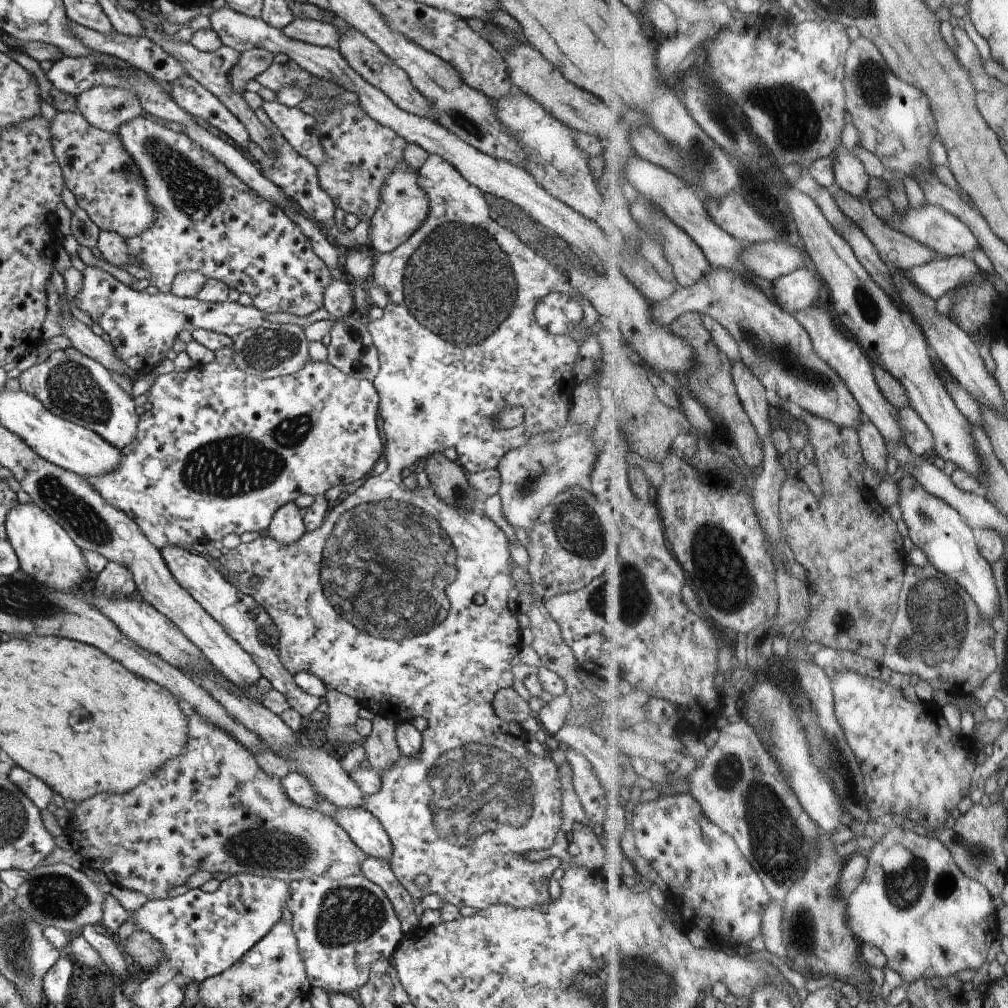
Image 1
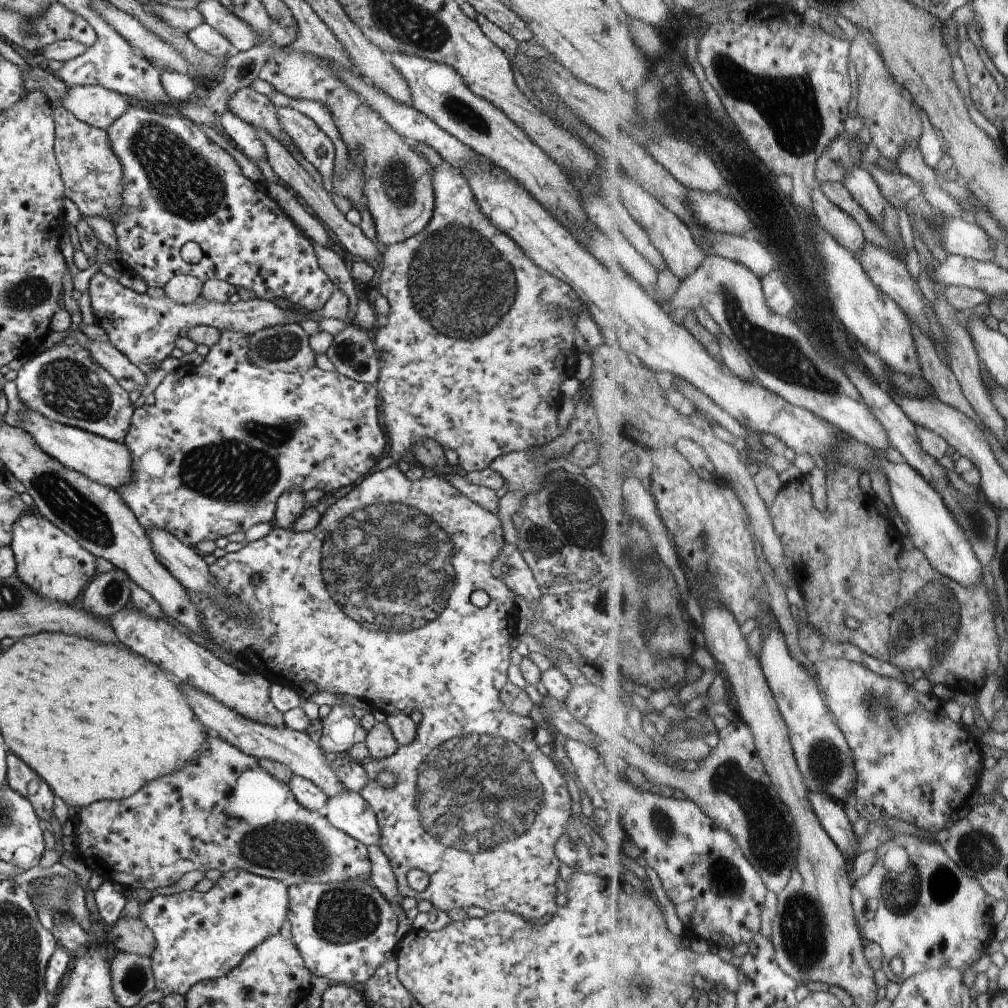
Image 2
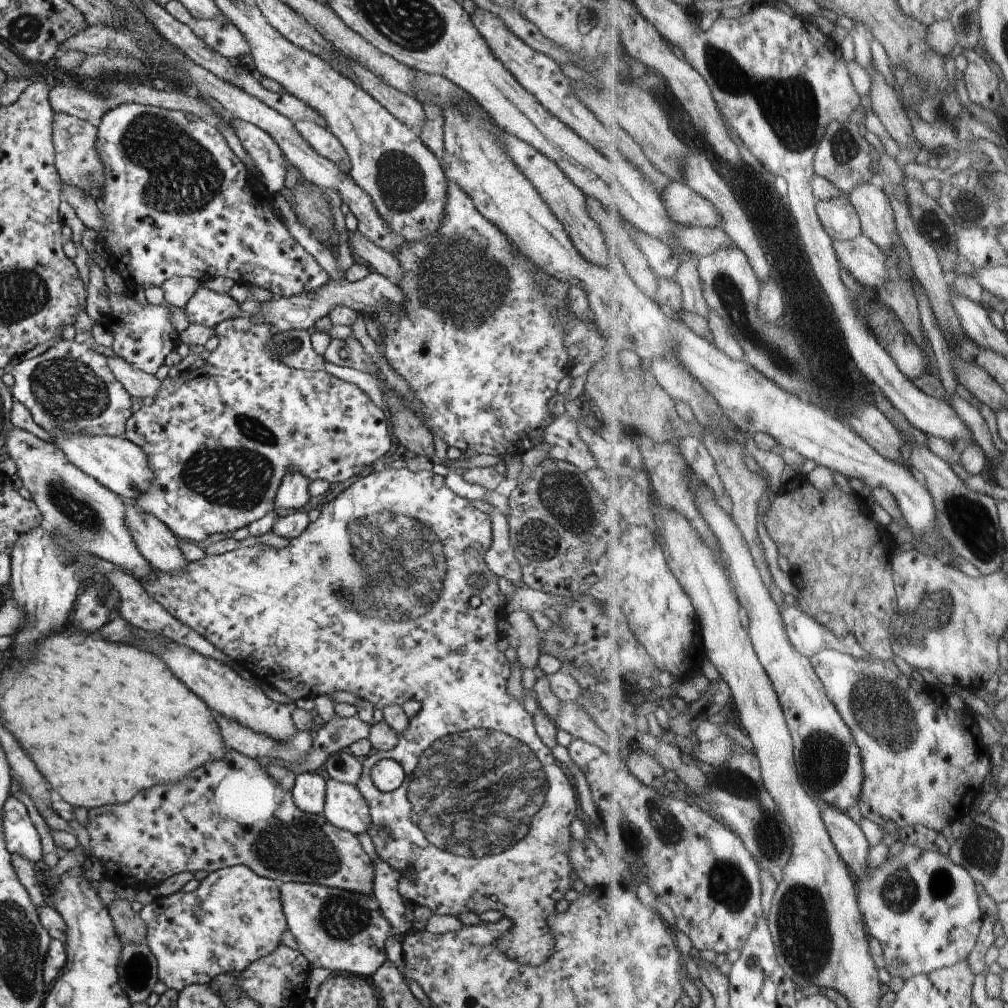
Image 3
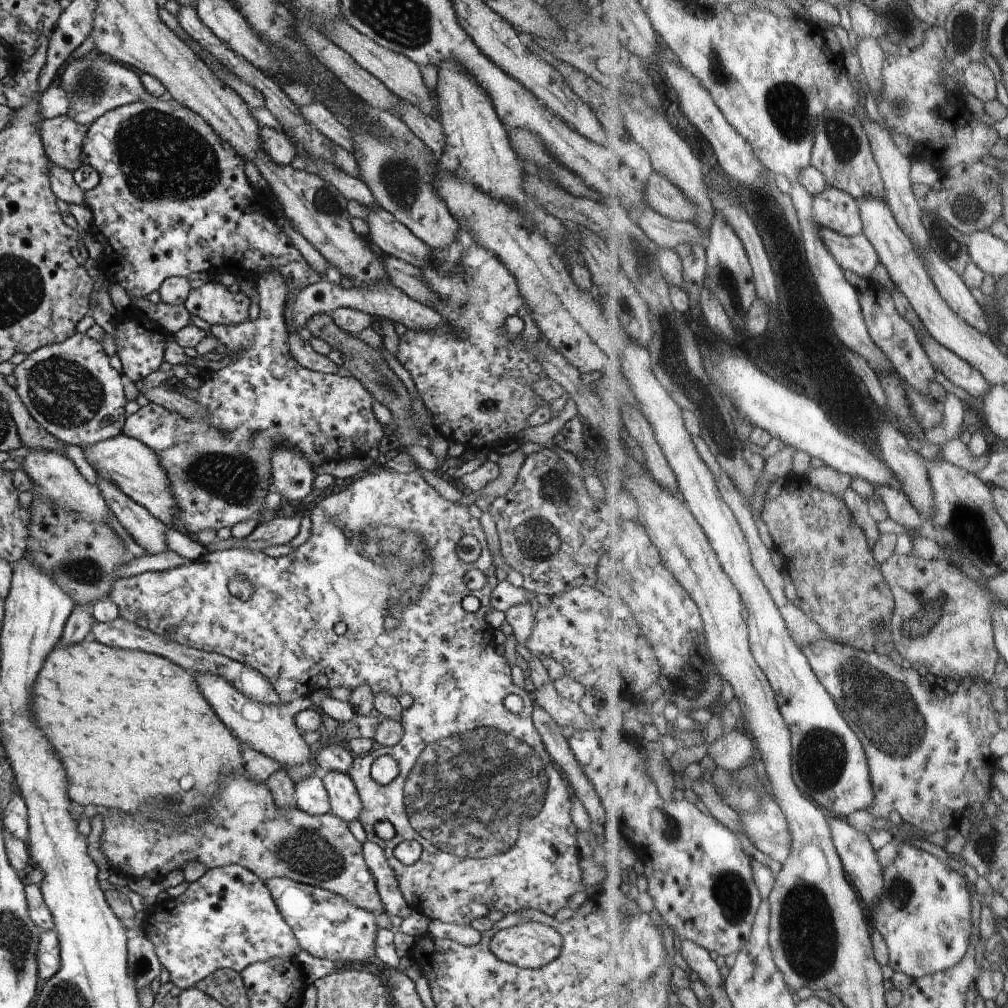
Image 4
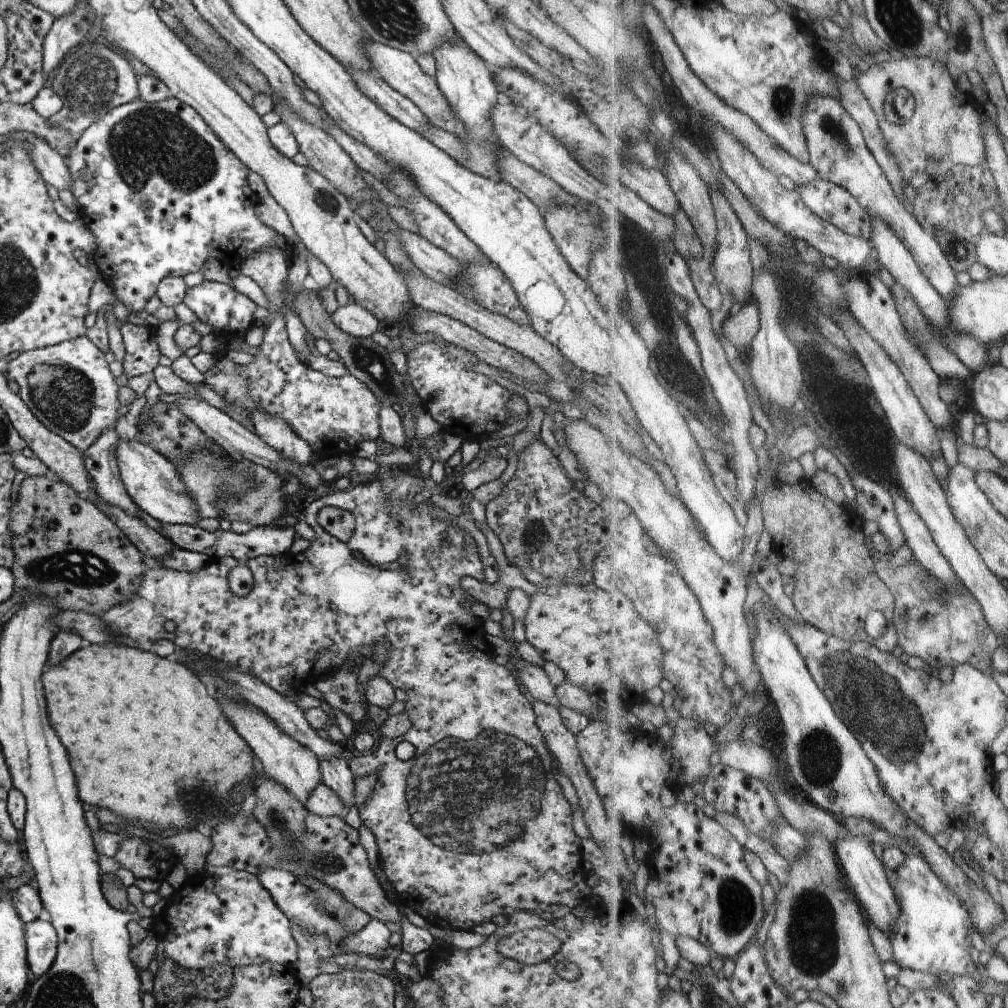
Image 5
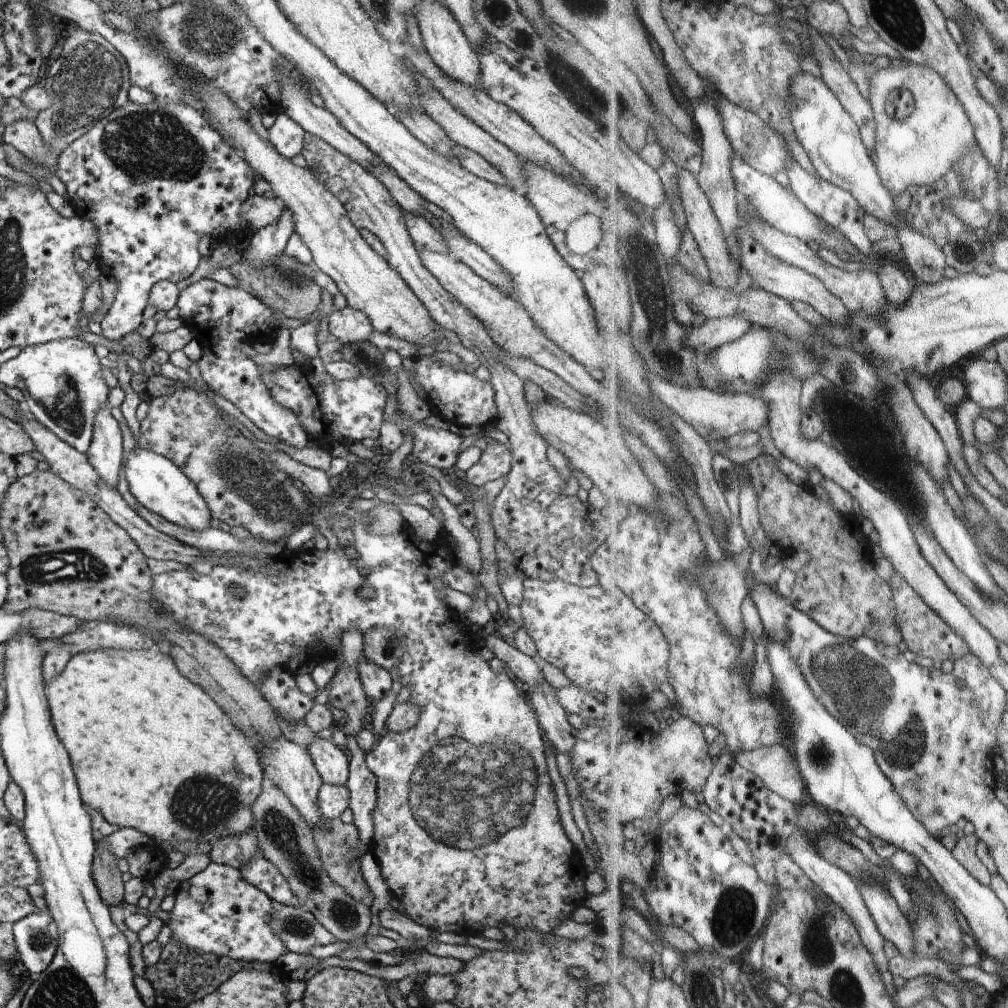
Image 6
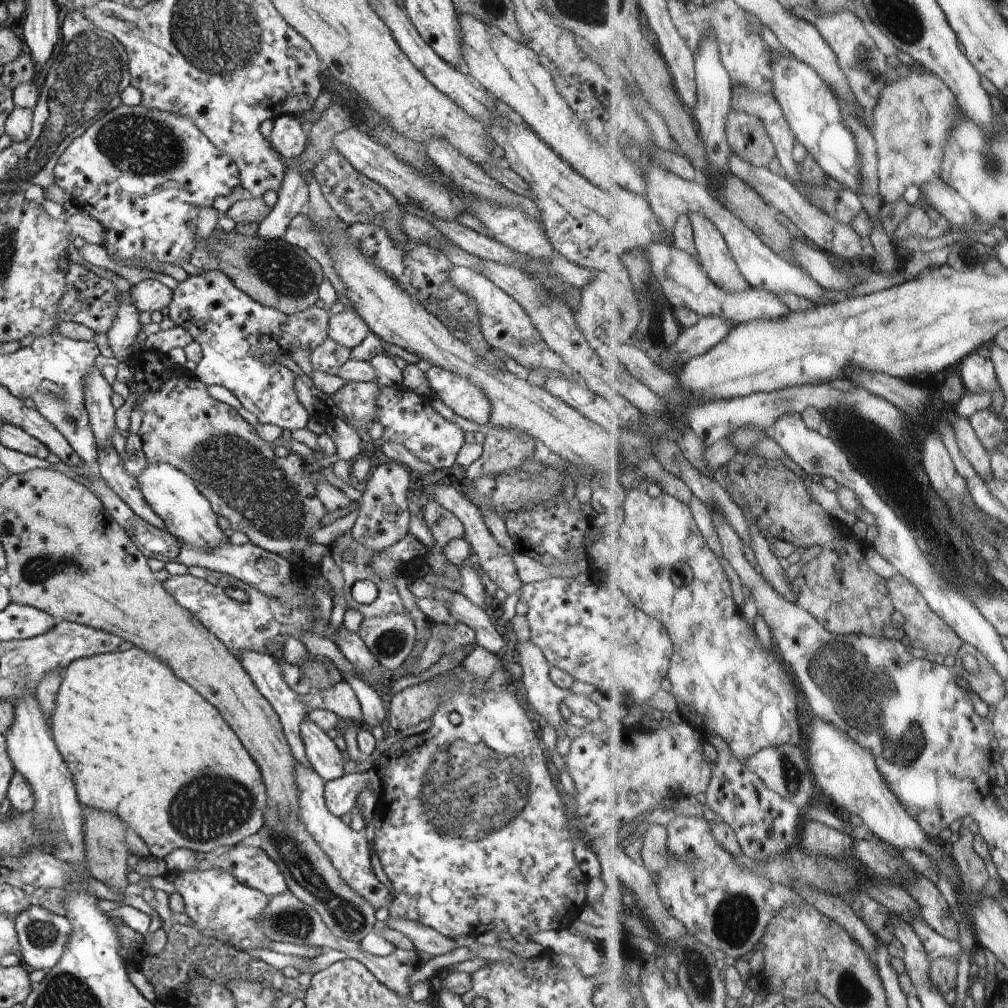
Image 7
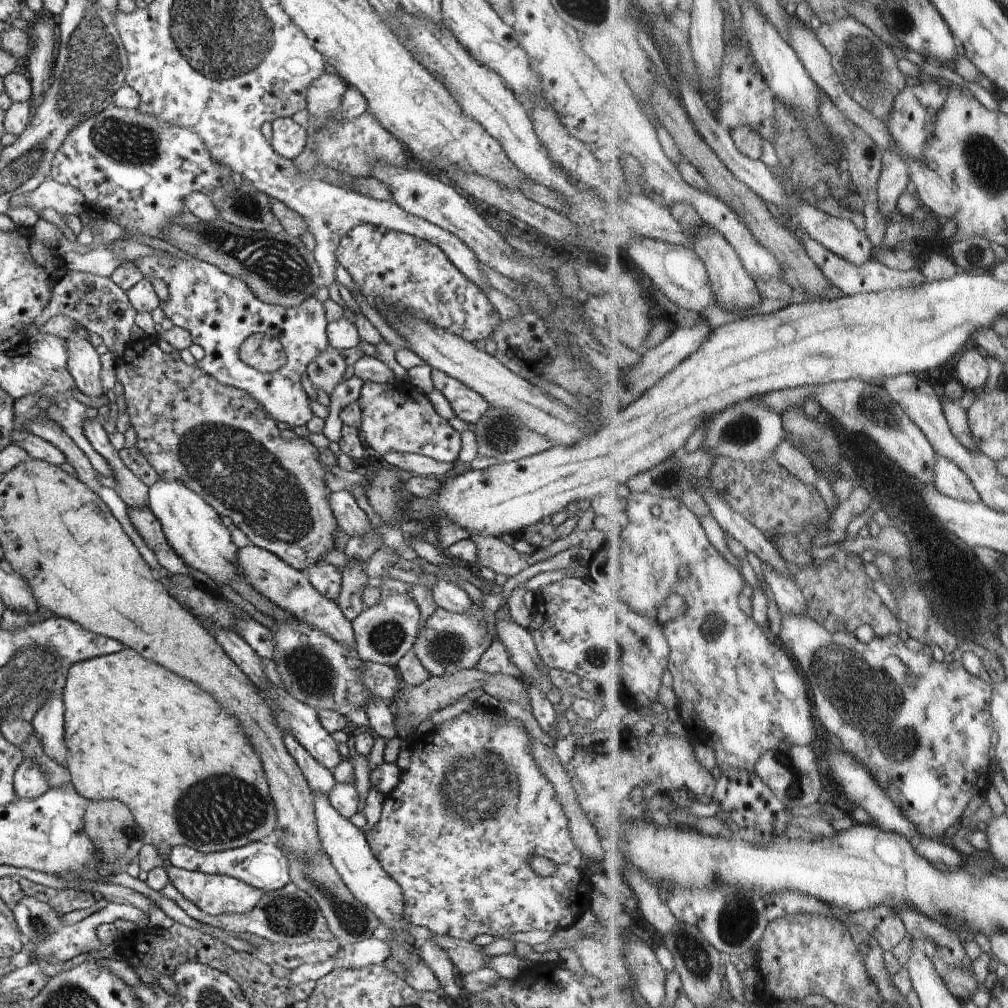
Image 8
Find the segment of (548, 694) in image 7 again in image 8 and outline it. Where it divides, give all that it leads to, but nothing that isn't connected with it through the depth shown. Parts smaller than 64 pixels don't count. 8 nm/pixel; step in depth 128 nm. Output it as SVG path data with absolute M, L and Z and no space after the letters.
M505 605L495 613L497 636L510 654L510 660L518 666L522 674L528 674L534 680L534 684L538 684L540 692L547 694L553 684L547 672L542 672L540 668L541 658L536 643L526 628L512 620L512 614L507 607Z

